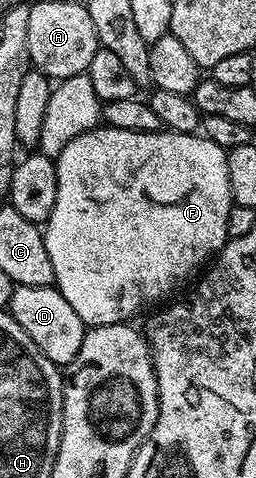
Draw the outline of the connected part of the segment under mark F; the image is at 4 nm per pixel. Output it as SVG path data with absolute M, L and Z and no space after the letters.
M112 125L98 128L90 127L83 134L77 135L71 142L66 143L64 149L59 153L55 161L57 203L43 229L45 247L49 251L49 263L53 263L54 288L58 289L61 295L65 295L69 307L73 307L73 311L77 311L77 315L81 315L83 324L87 327L121 325L130 322L135 319L131 317L137 316L142 309L150 310L175 295L170 295L170 293L177 292L187 280L190 282L227 244L229 240L227 224L229 223L229 211L233 204L229 167L227 166L228 150L217 147L217 143L213 143L209 138L194 133L173 133L170 131L158 133L121 131Z

